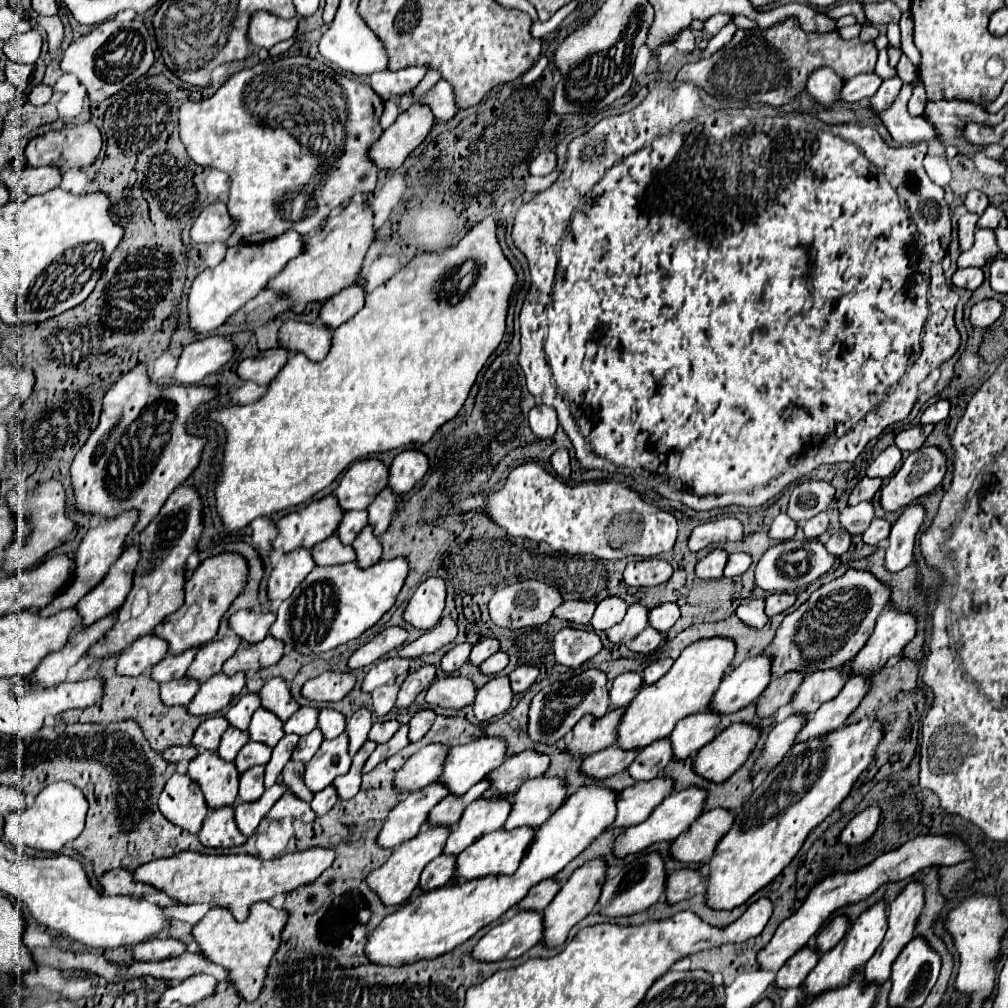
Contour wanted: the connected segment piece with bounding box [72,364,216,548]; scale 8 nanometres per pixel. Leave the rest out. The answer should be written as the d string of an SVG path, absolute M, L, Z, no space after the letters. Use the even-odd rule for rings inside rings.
M144 364L124 374L104 394L100 424L72 462L72 508L106 520L136 510L138 520L124 542L124 548L130 548L134 538L160 512L168 496L198 466L206 440L190 436L184 426L188 416L214 396L216 392L206 386L158 388L150 382Z

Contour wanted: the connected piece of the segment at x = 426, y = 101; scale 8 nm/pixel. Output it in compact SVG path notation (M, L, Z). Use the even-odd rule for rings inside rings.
M438 80L438 84L432 86L422 96L414 96L412 90L404 92L400 96L398 110L404 112L404 110L408 110L413 104L428 106L432 110L432 114L434 114L435 123L448 122L448 120L452 120L458 114L458 106L454 102L454 90L452 90L450 82L446 82L446 80Z

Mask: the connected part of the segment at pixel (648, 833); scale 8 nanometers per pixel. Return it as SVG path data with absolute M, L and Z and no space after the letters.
M688 788L688 790L680 790L680 792L672 792L668 798L664 798L656 810L652 810L652 814L636 826L626 828L612 844L612 854L616 858L626 858L628 854L638 854L644 852L648 846L656 844L656 842L672 842L672 838L680 836L684 830L688 830L688 826L694 822L694 818L700 816L700 812L704 810L704 802L706 802L706 792L700 788Z

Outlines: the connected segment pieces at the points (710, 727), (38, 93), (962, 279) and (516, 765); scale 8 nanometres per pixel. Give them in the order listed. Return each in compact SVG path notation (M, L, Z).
M710 710L682 718L676 724L676 730L670 734L672 758L686 760L690 756L696 756L696 752L712 742L712 738L718 734L718 724L720 716L712 714Z
M38 84L28 94L28 102L34 104L34 106L42 106L42 104L46 104L50 100L50 96L52 96L52 88L44 86L44 84Z
M958 268L952 276L952 284L956 288L968 288L968 290L976 290L980 284L984 282L984 272L980 268Z
M532 750L506 758L496 770L492 770L492 774L488 774L490 788L482 794L482 798L500 798L514 794L522 782L542 776L548 768L548 762L550 758L546 754L536 754Z

